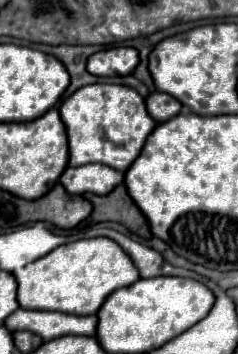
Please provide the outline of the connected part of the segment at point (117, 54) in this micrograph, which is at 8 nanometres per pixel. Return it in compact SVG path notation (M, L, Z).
M110 47L88 57L88 71L98 77L132 75L138 65L138 51L132 47Z

